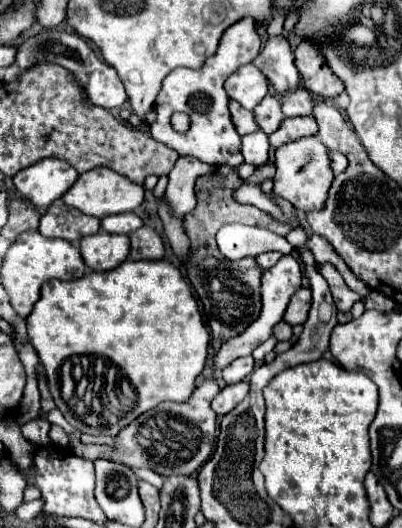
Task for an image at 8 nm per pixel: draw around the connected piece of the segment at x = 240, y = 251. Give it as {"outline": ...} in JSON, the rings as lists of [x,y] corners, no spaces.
{"outline":[[[225,224],[217,232],[217,244],[221,254],[229,260],[257,256],[269,250],[279,250],[283,254],[293,252],[293,246],[283,236],[247,224]]]}

